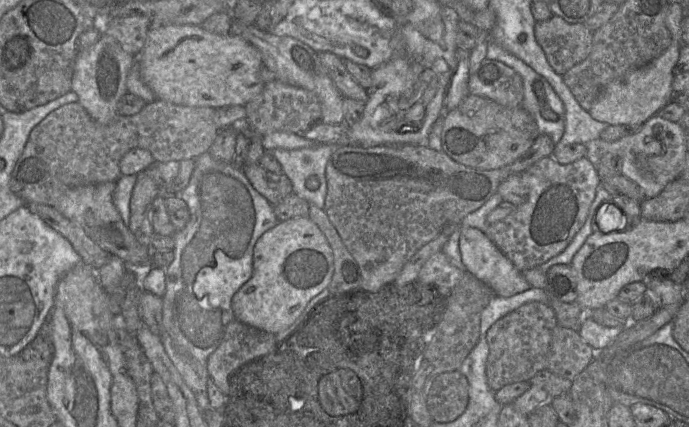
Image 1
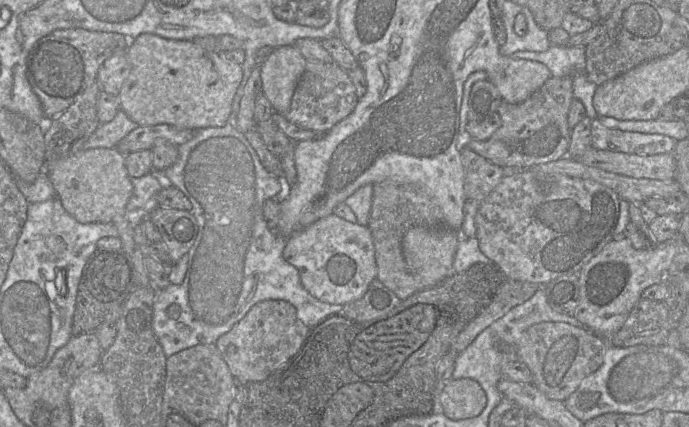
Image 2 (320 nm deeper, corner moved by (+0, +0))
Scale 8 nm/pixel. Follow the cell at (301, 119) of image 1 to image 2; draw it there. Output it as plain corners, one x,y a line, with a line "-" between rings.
306,60
304,73
293,93
290,107
287,112
281,114
302,128
326,133
352,113
358,100
355,86
347,71
335,62

